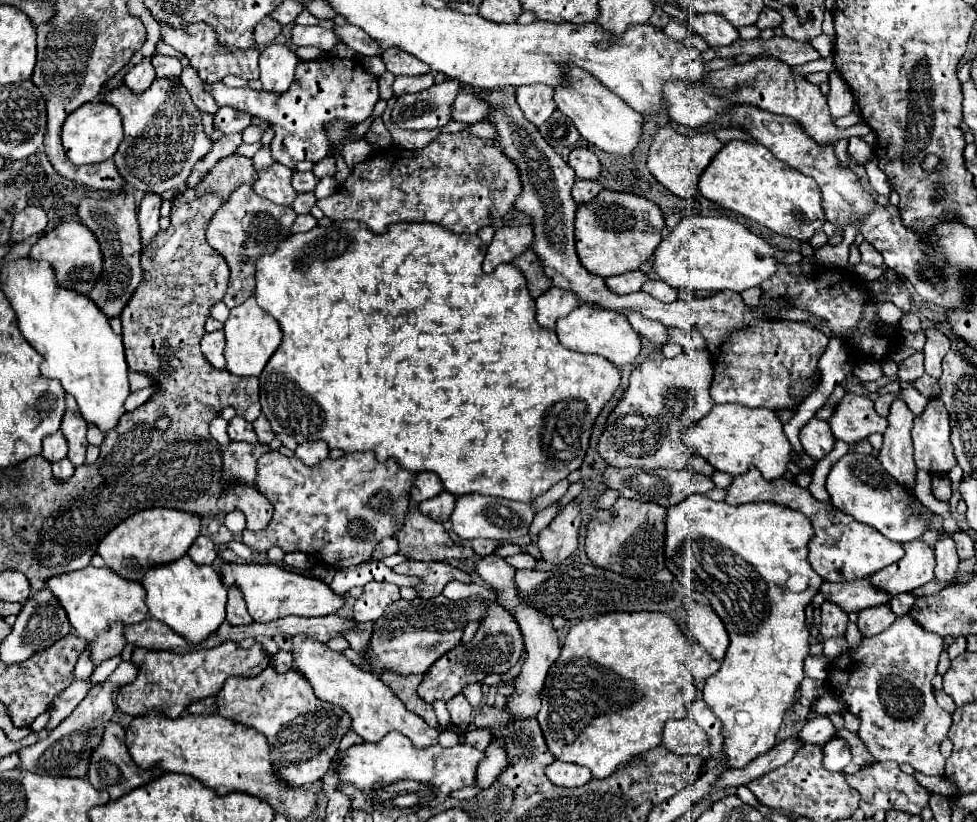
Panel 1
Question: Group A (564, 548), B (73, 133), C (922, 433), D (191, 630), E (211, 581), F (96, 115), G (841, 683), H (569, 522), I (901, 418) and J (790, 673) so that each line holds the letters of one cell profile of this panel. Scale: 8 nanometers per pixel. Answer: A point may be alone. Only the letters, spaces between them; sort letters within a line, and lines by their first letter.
A H
B F
C
D E
G
I
J

